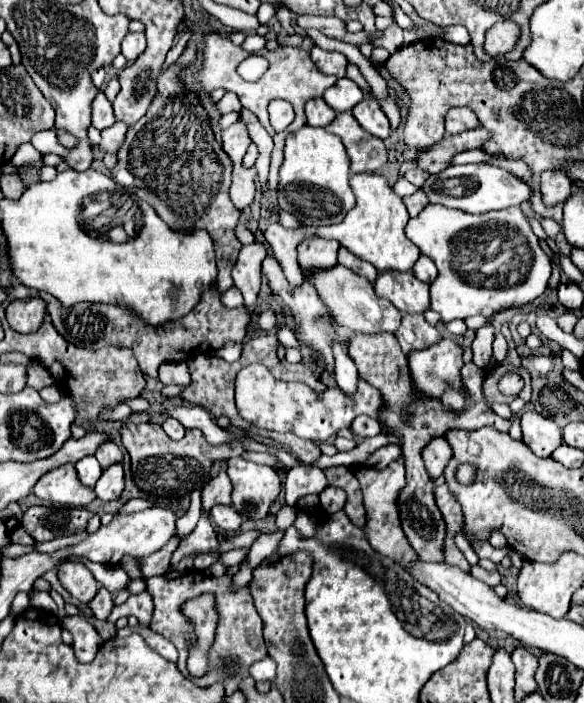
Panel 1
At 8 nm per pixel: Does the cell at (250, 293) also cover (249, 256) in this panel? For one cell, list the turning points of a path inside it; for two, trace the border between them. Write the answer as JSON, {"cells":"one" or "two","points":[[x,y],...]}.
{"cells":"one","points":[[244,274]]}

